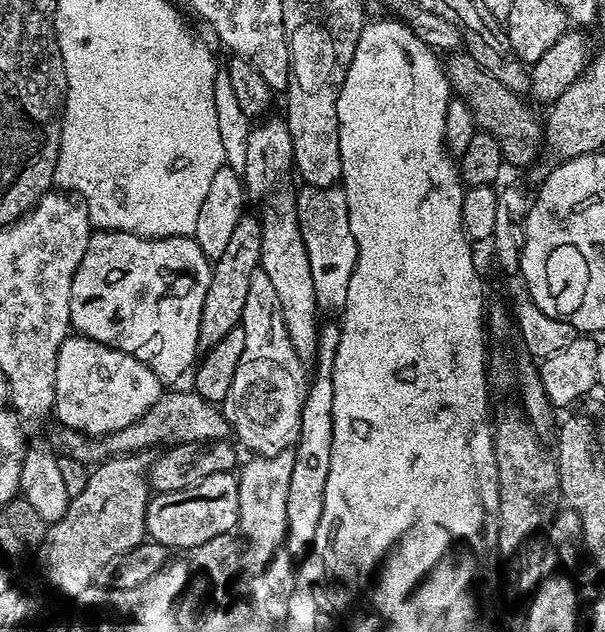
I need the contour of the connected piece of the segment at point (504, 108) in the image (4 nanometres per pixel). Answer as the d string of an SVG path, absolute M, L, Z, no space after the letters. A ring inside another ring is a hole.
M457 50L447 57L446 71L449 89L470 106L477 129L494 137L509 165L524 168L536 155L541 155L545 125L540 116L536 117L524 105L525 97L521 93L506 90L502 82L490 78L490 74L486 74L486 70L482 70L482 66L478 66L464 50Z

